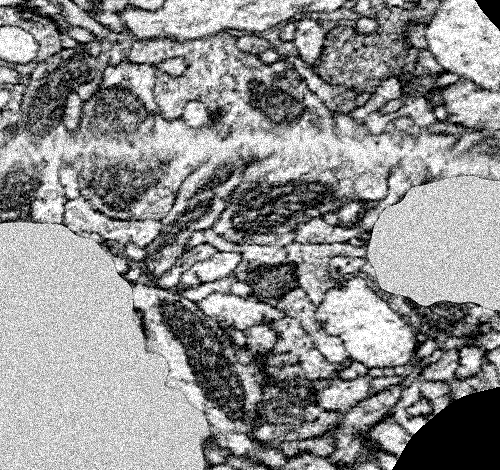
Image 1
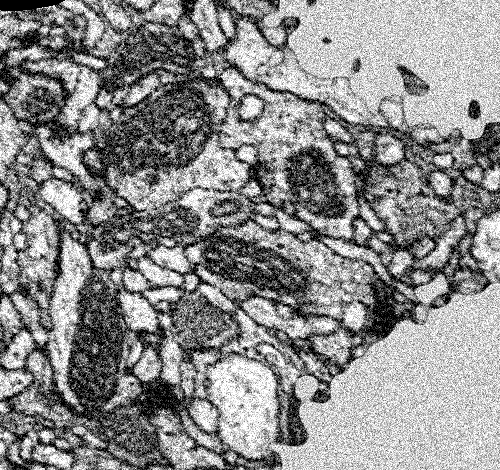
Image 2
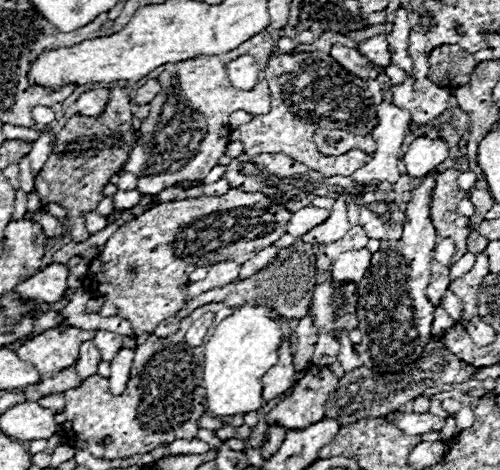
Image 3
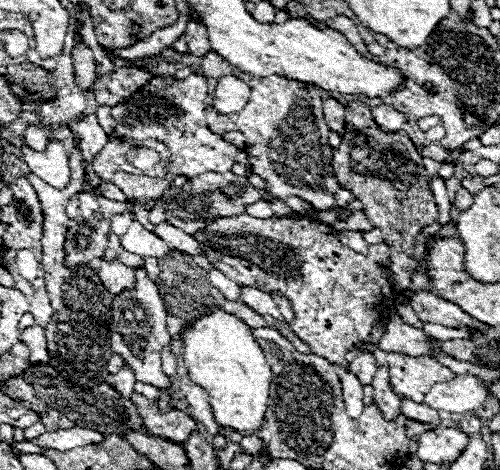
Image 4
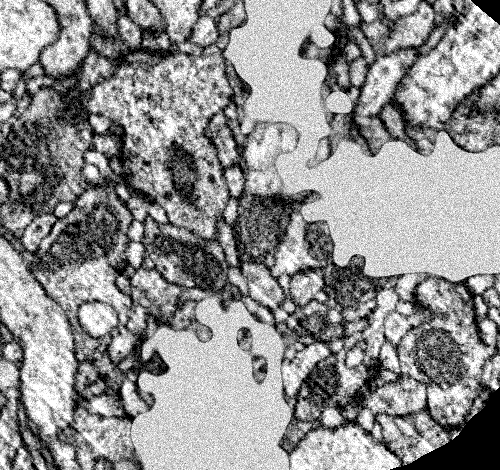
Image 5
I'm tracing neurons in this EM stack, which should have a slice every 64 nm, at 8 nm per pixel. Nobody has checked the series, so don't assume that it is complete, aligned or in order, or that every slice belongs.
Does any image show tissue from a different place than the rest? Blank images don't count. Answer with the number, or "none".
none

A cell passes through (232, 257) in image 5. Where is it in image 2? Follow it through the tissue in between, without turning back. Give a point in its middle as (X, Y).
(174, 258)

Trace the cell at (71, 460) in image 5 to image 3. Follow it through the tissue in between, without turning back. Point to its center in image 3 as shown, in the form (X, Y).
(165, 34)

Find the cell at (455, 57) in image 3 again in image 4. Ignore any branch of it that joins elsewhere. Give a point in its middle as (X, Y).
(29, 82)

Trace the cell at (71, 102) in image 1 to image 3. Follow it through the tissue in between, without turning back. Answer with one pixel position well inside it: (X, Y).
(350, 59)

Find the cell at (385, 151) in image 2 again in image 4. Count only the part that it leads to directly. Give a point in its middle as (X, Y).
(389, 119)

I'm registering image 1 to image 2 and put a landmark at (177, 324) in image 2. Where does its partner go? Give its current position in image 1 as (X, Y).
(256, 294)

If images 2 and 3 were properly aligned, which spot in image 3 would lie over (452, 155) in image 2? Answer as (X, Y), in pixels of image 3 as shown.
(33, 113)

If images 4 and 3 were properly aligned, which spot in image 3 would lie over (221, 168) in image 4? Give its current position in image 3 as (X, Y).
(255, 149)

